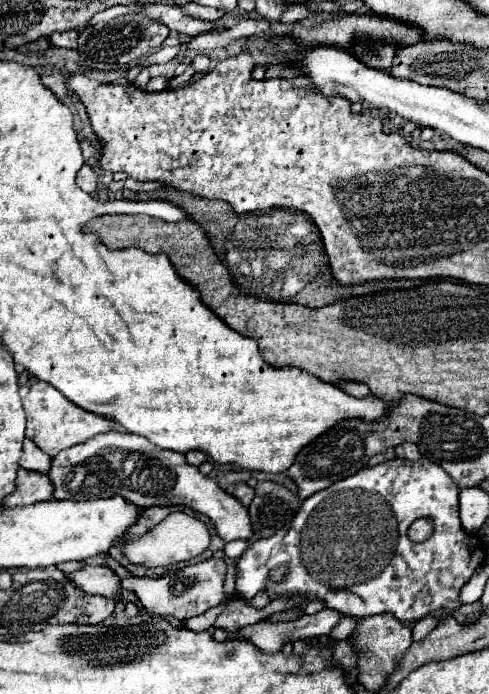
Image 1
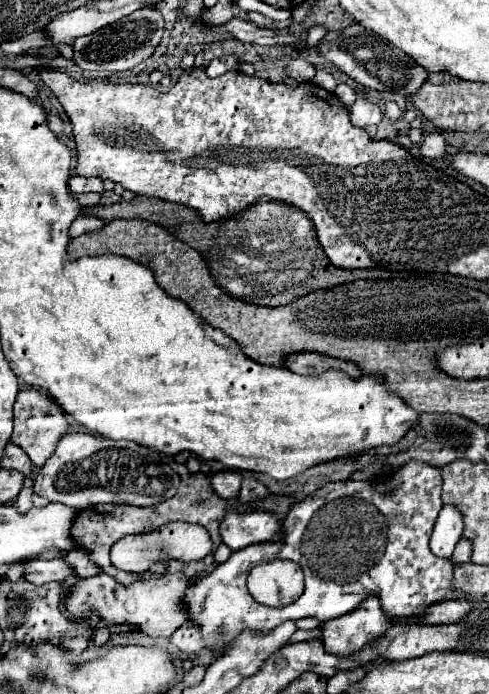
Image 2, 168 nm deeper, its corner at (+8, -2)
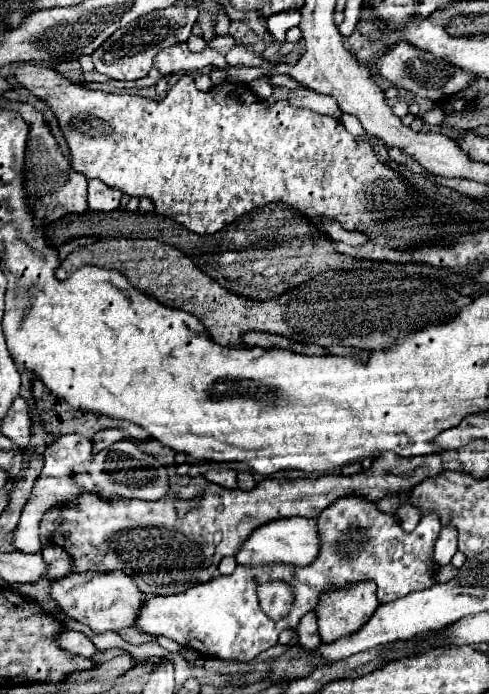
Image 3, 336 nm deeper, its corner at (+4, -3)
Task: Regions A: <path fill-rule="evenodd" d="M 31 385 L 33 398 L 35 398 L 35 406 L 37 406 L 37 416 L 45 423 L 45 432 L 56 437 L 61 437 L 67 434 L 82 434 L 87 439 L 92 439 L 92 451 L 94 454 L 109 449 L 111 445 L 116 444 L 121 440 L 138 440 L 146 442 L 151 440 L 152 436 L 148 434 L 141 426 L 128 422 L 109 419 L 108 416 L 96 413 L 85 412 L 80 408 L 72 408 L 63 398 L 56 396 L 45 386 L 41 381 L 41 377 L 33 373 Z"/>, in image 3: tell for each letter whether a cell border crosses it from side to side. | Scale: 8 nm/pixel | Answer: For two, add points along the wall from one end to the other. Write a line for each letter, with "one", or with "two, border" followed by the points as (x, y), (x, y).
A: two, border (92, 438), (99, 429), (117, 426), (123, 428), (132, 440)

